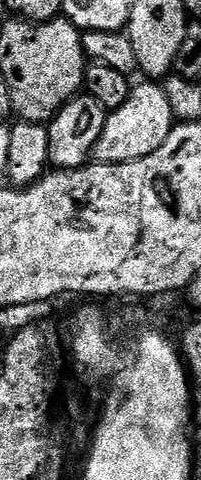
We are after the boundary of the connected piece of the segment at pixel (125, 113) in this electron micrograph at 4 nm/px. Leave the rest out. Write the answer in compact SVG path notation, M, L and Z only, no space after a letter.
M151 80L141 82L130 89L127 104L106 117L103 133L93 153L98 163L129 163L131 160L142 159L155 152L173 131L173 109L164 87Z

